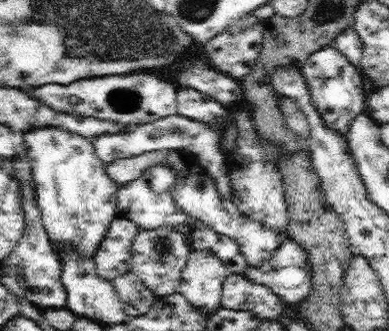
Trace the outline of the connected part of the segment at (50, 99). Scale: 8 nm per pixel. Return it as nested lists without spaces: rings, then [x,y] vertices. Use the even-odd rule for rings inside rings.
[[[129,74],[129,76],[103,76],[103,78],[91,78],[91,80],[79,80],[69,86],[59,84],[45,84],[41,88],[21,88],[29,97],[37,96],[38,100],[47,104],[49,108],[55,108],[63,113],[79,114],[79,117],[91,117],[97,120],[119,122],[119,125],[137,126],[144,123],[153,123],[161,118],[177,114],[178,100],[177,86],[161,80],[157,74]]]

